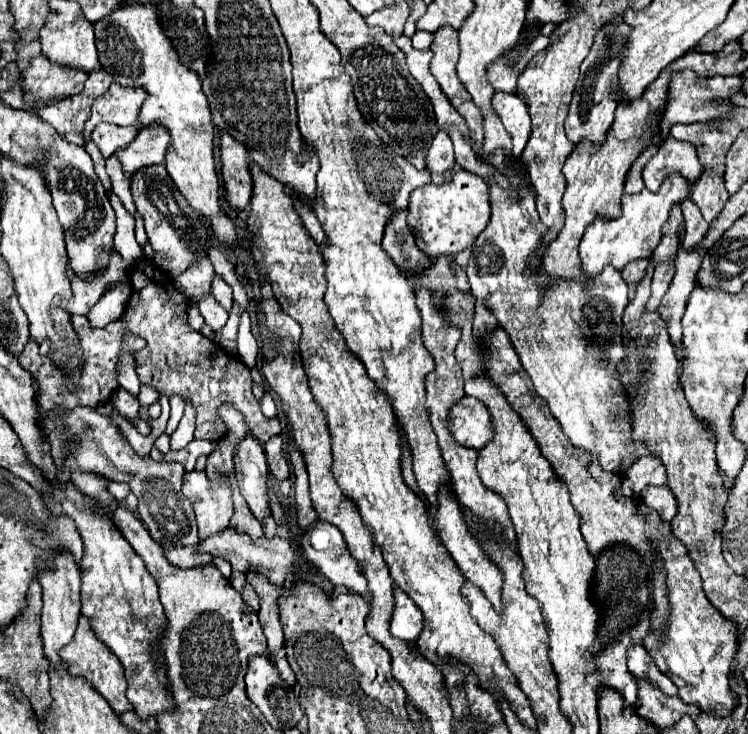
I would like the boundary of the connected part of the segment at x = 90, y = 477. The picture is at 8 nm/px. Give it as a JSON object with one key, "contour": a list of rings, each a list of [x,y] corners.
{"contour":[[[60,468],[60,484],[74,484],[84,496],[96,502],[96,510],[82,510],[72,500],[62,502],[62,510],[74,520],[76,530],[84,542],[84,556],[80,560],[82,576],[82,614],[90,618],[96,636],[118,656],[124,666],[128,690],[126,698],[132,702],[134,712],[140,718],[158,716],[164,710],[172,710],[172,698],[166,688],[164,668],[154,668],[152,642],[164,632],[164,612],[158,600],[158,588],[146,570],[140,556],[124,540],[122,532],[114,524],[112,516],[118,502],[108,492],[108,480],[94,472]]]}

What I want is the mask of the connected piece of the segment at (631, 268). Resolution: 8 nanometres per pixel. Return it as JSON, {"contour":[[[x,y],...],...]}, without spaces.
{"contour":[[[648,258],[644,260],[634,260],[630,264],[626,264],[622,268],[622,280],[628,284],[628,298],[632,300],[634,298],[634,292],[636,292],[636,286],[642,282],[642,278],[646,276],[646,270],[648,270]]]}

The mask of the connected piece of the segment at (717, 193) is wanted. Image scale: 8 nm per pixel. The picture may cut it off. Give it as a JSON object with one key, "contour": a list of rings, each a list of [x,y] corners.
{"contour":[[[724,120],[724,122],[698,122],[698,124],[674,124],[670,128],[670,134],[678,140],[688,140],[694,148],[696,148],[696,156],[698,156],[698,162],[702,166],[702,174],[700,178],[696,180],[694,184],[694,190],[692,190],[692,200],[698,204],[698,208],[702,210],[706,222],[712,222],[724,208],[726,200],[728,200],[728,192],[724,188],[724,160],[726,160],[726,152],[730,150],[732,146],[732,136],[730,136],[730,122]]]}

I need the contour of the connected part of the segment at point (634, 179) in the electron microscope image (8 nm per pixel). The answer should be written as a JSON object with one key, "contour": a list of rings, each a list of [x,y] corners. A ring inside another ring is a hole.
{"contour":[[[650,146],[646,148],[632,164],[632,168],[628,170],[628,176],[626,176],[626,184],[624,184],[624,194],[636,194],[640,190],[644,190],[644,182],[642,182],[642,168],[644,164],[652,158],[652,152],[656,150],[656,146]]]}

